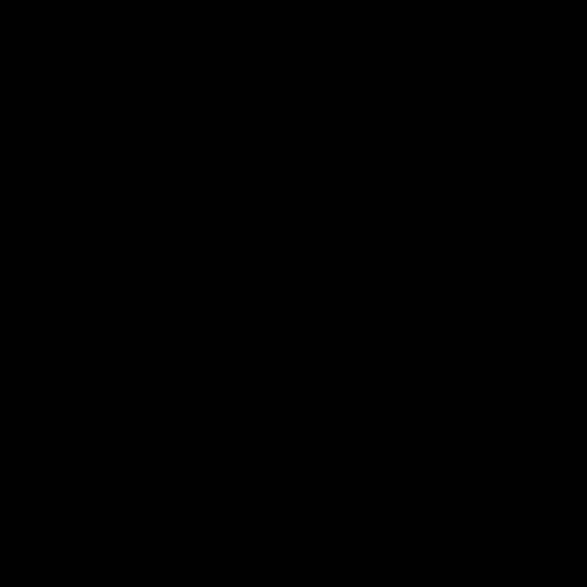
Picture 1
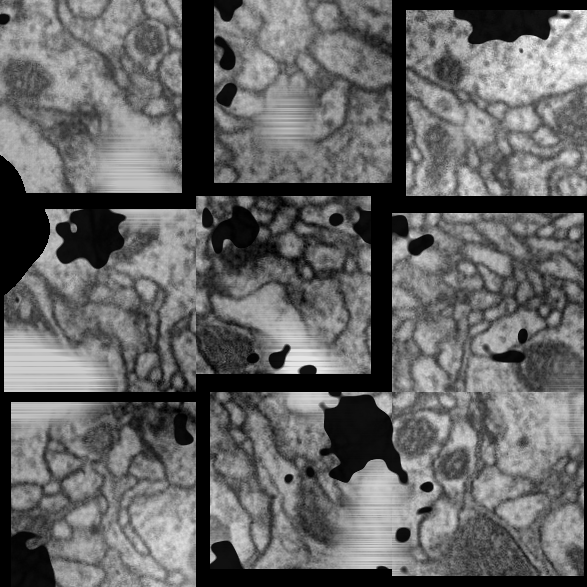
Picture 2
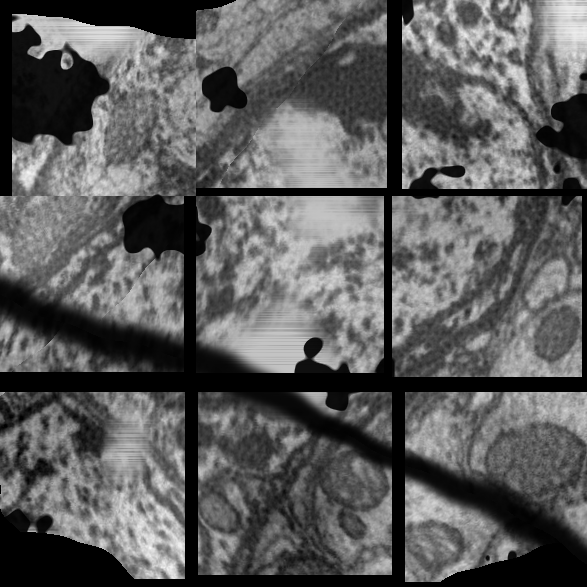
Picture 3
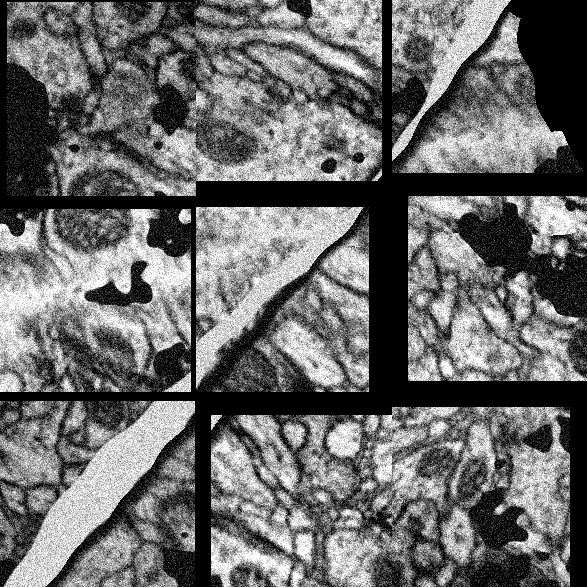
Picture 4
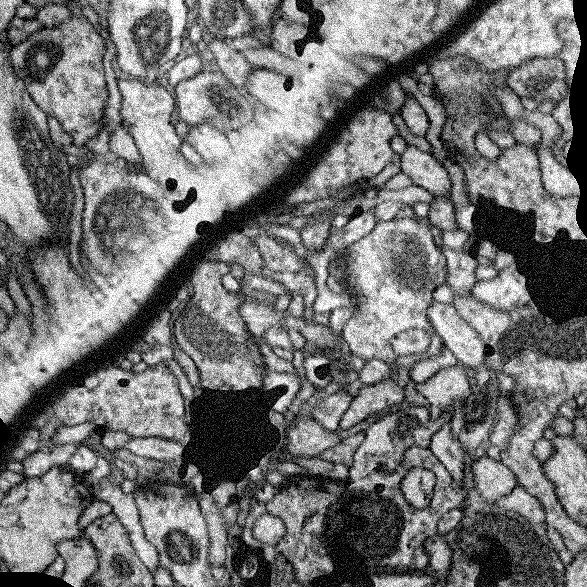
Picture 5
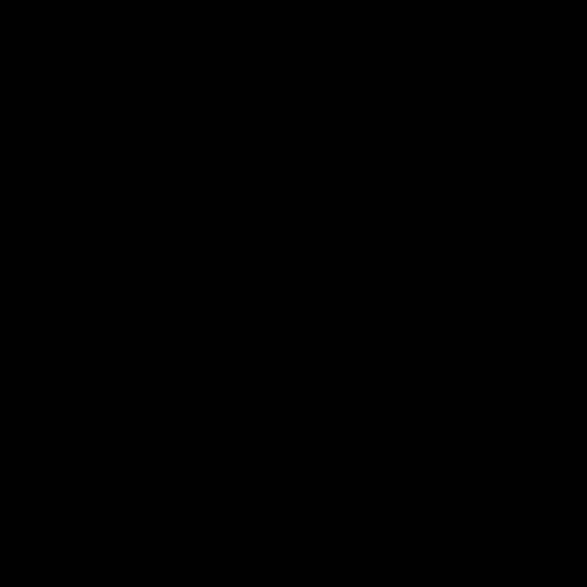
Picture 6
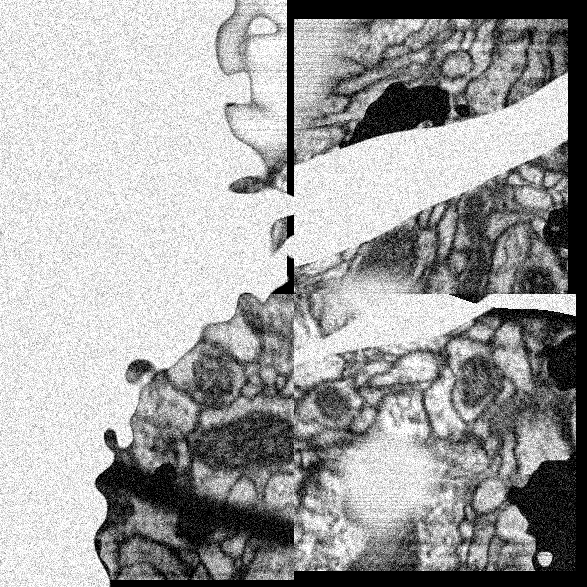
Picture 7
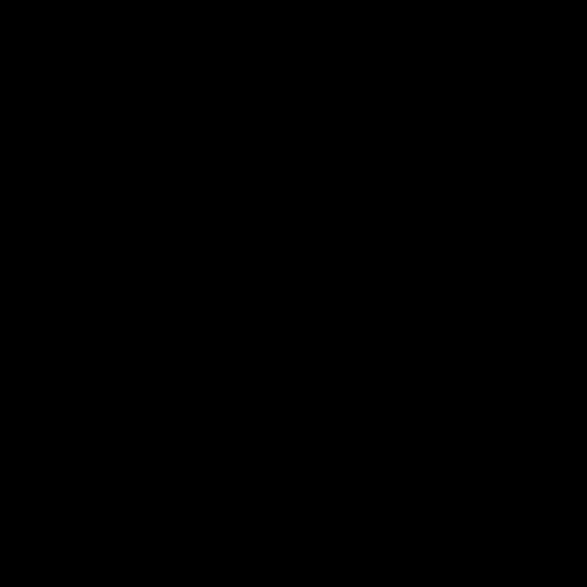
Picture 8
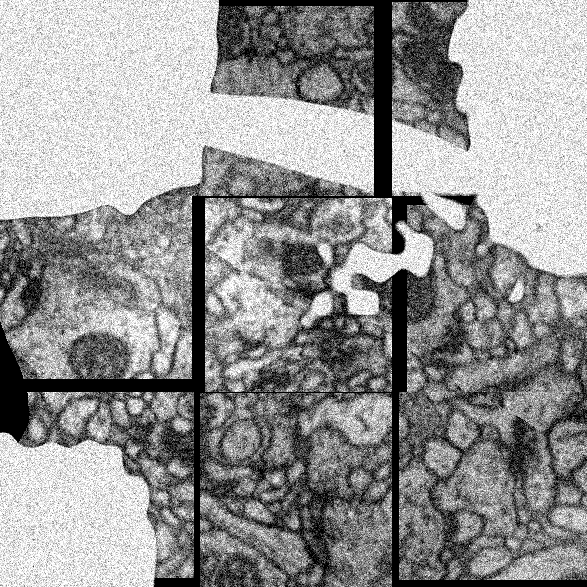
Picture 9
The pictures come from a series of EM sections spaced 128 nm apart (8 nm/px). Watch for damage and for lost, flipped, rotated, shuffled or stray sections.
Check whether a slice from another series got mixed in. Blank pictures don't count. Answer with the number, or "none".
3

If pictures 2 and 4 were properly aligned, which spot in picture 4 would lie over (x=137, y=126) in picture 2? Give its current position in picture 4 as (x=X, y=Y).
(x=130, y=131)

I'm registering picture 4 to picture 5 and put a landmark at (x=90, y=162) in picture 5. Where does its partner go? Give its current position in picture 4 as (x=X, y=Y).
(x=70, y=127)

